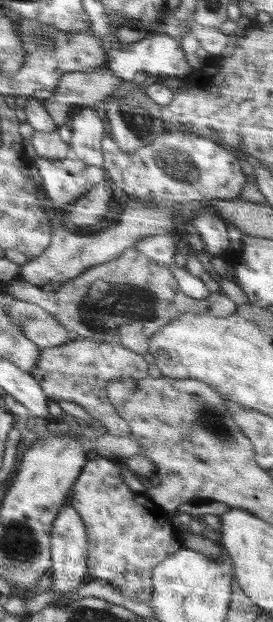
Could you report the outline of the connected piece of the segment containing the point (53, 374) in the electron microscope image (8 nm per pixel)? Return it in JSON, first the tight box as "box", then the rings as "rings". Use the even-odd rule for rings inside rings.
{"box":[29,338,151,436],"rings":[[[77,338],[67,344],[41,349],[37,363],[29,373],[42,387],[48,399],[76,402],[92,418],[96,418],[104,424],[108,433],[114,436],[126,436],[130,433],[129,426],[114,410],[105,388],[112,379],[148,377],[150,362],[151,360],[147,356],[134,352],[124,345]]]}

